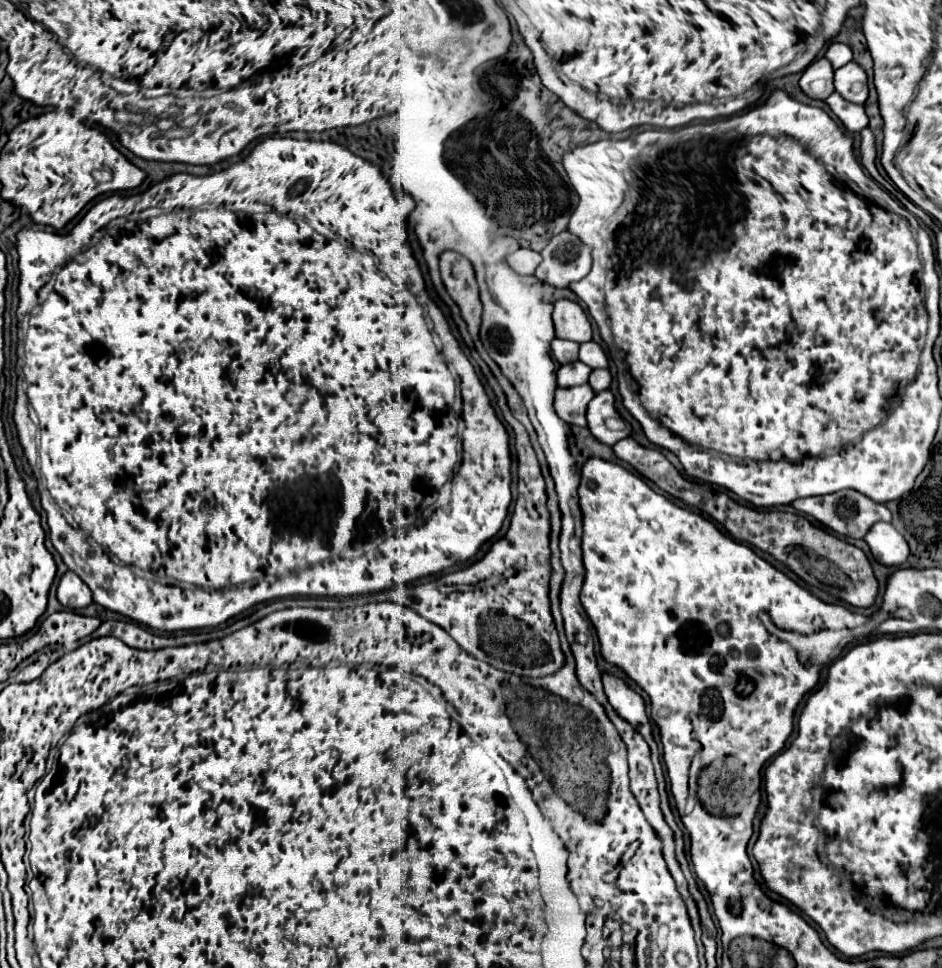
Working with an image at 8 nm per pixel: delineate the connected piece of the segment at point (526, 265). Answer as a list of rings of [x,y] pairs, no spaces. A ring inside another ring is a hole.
[[[519,248],[517,252],[513,252],[513,254],[507,256],[507,264],[517,274],[523,274],[523,276],[533,274],[535,268],[539,266],[539,262],[541,262],[541,254],[533,252],[533,250],[527,250],[527,248]]]

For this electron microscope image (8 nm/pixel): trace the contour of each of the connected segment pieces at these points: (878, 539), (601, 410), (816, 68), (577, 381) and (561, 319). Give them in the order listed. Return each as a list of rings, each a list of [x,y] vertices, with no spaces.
[[[873,524],[863,536],[863,540],[869,544],[869,550],[875,556],[875,560],[885,566],[901,566],[909,556],[909,546],[905,538],[893,528],[893,524]]]
[[[609,390],[597,392],[595,398],[589,402],[587,428],[599,442],[607,446],[613,446],[615,442],[631,434],[631,426],[617,414],[615,398]]]
[[[819,58],[813,60],[801,80],[799,80],[801,90],[809,96],[809,98],[817,98],[817,100],[825,100],[835,88],[833,88],[833,68],[831,62],[827,58]]]
[[[571,362],[571,364],[563,364],[557,370],[557,386],[559,388],[571,388],[571,386],[581,386],[587,384],[587,378],[591,374],[591,368],[587,368],[587,364],[583,362]]]
[[[557,300],[553,304],[553,324],[557,338],[573,340],[579,344],[591,340],[591,324],[577,302]]]

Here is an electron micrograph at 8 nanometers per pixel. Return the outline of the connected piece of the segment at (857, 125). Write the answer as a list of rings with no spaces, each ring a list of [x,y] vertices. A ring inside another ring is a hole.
[[[833,92],[825,102],[849,132],[861,132],[865,126],[869,126],[869,118],[867,118],[865,108],[861,104],[847,102],[837,92]]]

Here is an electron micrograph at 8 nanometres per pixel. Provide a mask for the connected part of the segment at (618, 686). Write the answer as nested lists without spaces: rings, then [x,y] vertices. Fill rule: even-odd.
[[[603,674],[603,690],[605,690],[605,696],[607,696],[609,704],[613,706],[613,710],[623,720],[627,720],[647,740],[647,744],[651,748],[651,758],[653,758],[657,782],[664,783],[665,788],[666,780],[660,760],[661,751],[658,744],[655,744],[653,736],[651,736],[651,724],[649,724],[649,716],[645,712],[643,698],[639,694],[635,694],[623,680],[619,680],[611,674]]]

